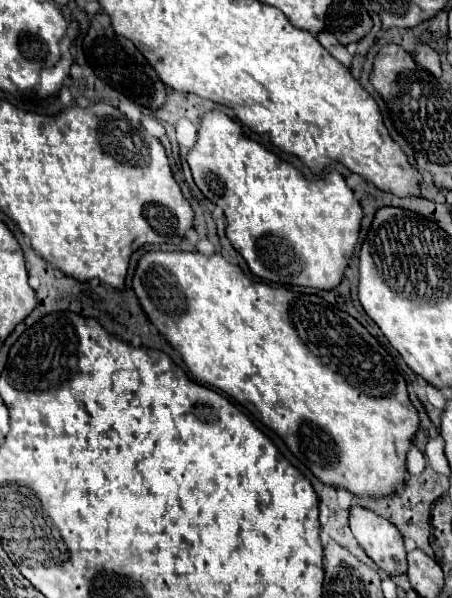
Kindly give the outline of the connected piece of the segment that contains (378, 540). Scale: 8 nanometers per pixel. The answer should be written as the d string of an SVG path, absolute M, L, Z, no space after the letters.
M361 506L349 510L351 532L365 554L389 576L407 574L407 552L401 532L389 520L369 512Z

